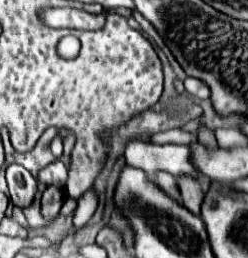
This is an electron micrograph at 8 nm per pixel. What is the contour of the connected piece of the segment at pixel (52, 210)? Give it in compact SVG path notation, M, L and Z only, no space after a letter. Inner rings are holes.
M47 187L41 199L41 215L45 221L53 221L59 215L59 209L65 201L65 191L59 187Z

